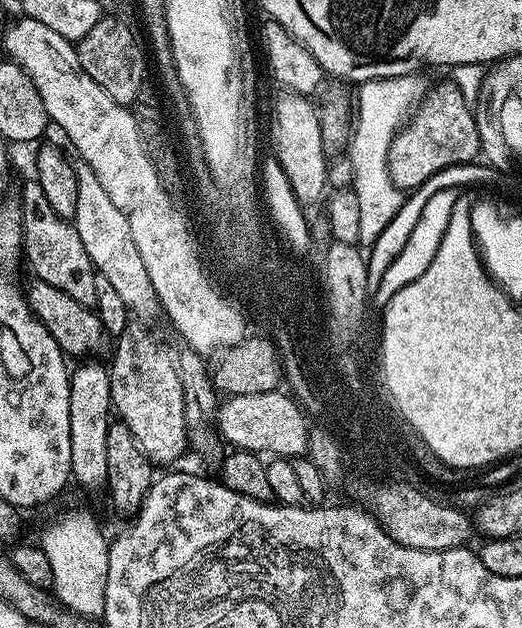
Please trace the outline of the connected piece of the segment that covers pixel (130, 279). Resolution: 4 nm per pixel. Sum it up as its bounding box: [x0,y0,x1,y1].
[72,165,155,308]

